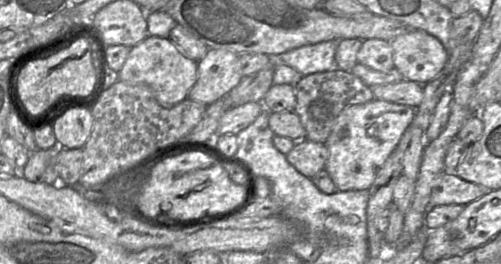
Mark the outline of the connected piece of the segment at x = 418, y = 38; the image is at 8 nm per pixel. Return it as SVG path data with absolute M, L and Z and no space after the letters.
M408 30L391 40L394 68L406 80L421 85L440 74L448 60L448 53L435 36L424 30Z

